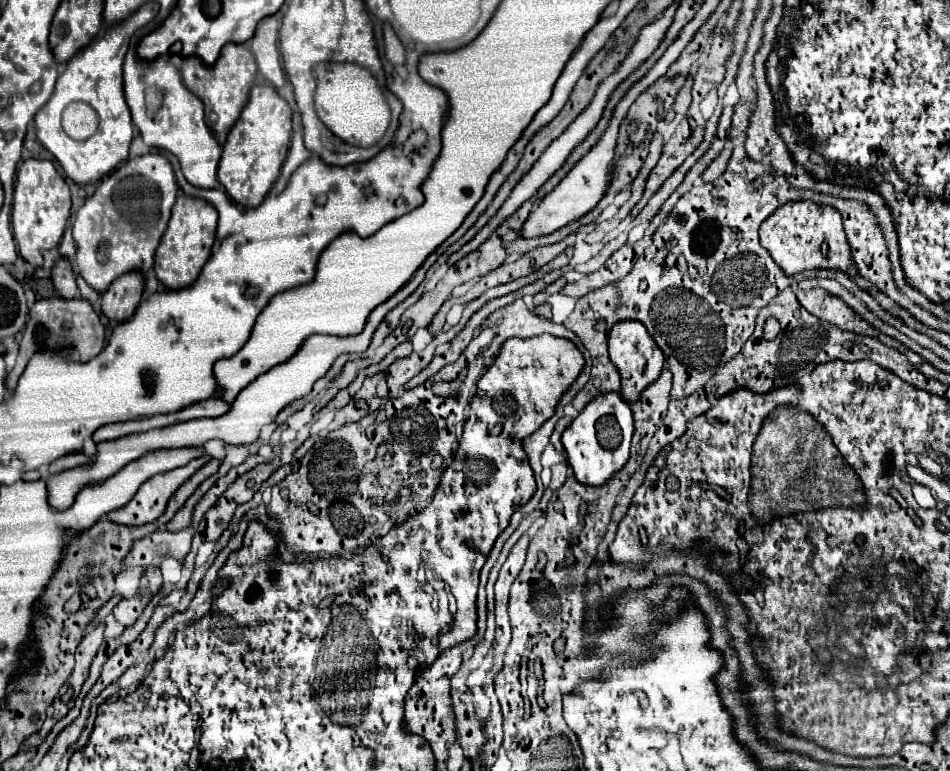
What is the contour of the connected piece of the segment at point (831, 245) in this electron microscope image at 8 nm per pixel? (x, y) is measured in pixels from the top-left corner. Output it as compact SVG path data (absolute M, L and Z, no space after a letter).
M809 200L787 202L779 206L759 228L761 244L773 254L773 260L785 270L785 274L795 276L805 270L819 270L819 268L837 268L847 272L851 278L857 274L855 262L851 262L849 242L843 228L843 220L837 208L815 204Z

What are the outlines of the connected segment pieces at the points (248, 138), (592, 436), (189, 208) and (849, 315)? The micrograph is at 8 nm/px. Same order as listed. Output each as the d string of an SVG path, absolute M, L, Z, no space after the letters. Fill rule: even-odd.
M257 84L249 94L249 102L243 108L239 120L227 134L223 146L223 156L219 160L217 178L225 192L235 200L235 204L245 208L255 208L263 202L269 188L279 176L281 164L287 156L291 140L291 110L287 102L273 90L273 86Z
M613 392L613 394L603 394L601 398L595 398L591 404L587 404L585 410L563 432L561 440L567 450L567 458L575 478L585 486L603 486L627 464L631 436L633 436L631 408L629 404L625 404L619 392ZM603 422L613 422L613 424L605 426ZM599 434L609 434L611 442L601 444Z
M185 194L177 196L169 226L155 254L155 274L165 288L181 290L197 280L201 268L211 256L211 246L215 242L215 228L217 228L217 210L209 202Z
M813 288L813 290L795 290L795 296L799 300L799 304L809 310L813 316L833 322L837 326L841 326L843 330L849 332L863 332L867 336L877 338L884 344L897 349L899 352L907 349L896 339L886 336L885 334L874 329L869 322L865 322L855 310L851 310L841 298L833 296L831 292L823 290L823 288Z

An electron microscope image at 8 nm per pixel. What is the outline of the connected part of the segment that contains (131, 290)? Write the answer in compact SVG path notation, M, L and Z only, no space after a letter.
M127 272L117 278L101 298L101 312L115 322L125 322L135 314L143 294L143 274Z

